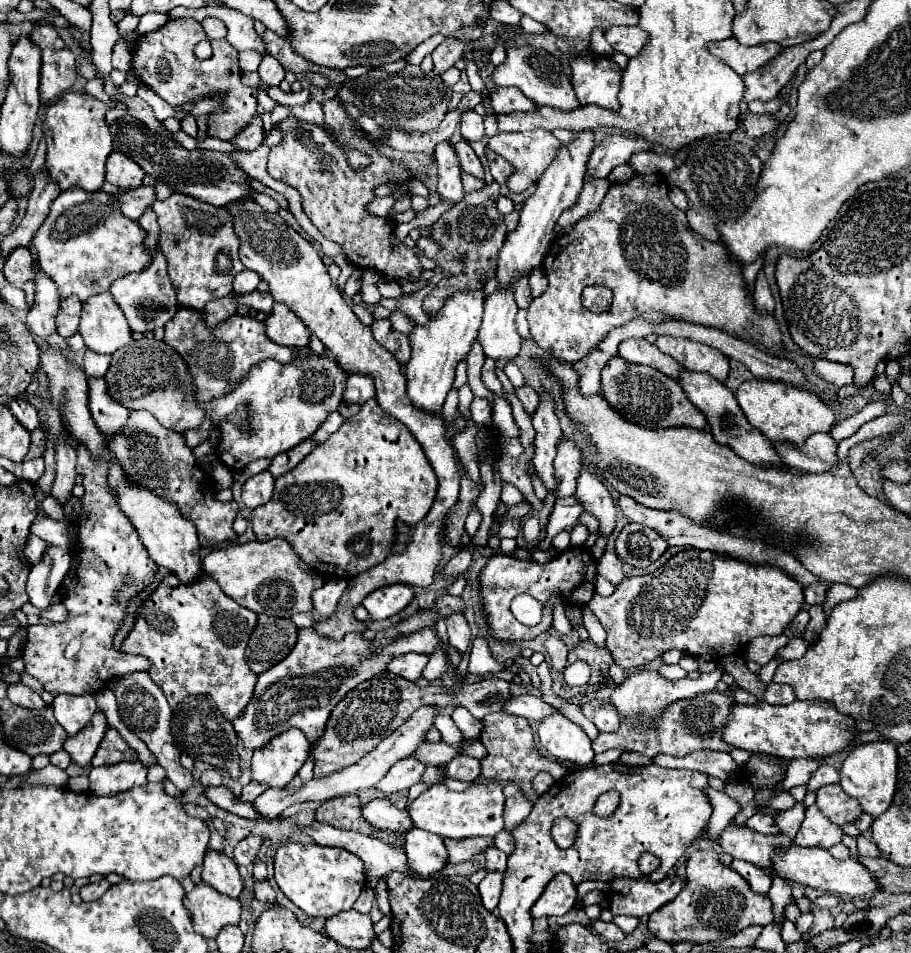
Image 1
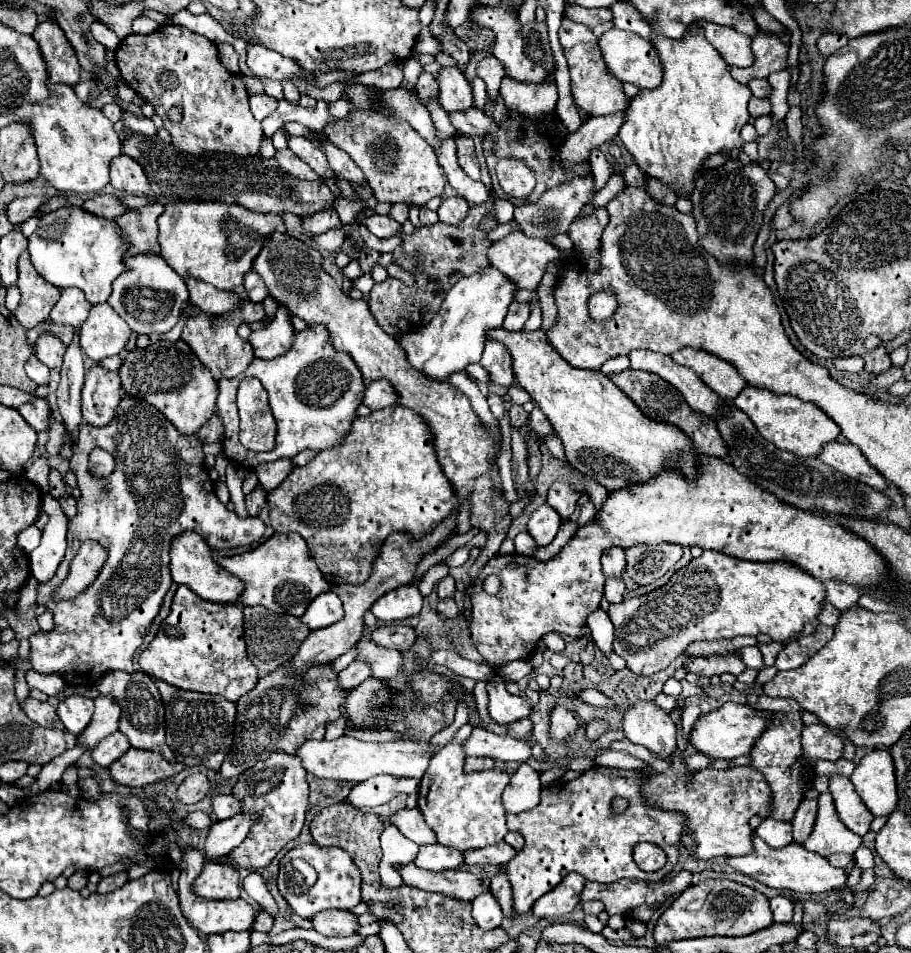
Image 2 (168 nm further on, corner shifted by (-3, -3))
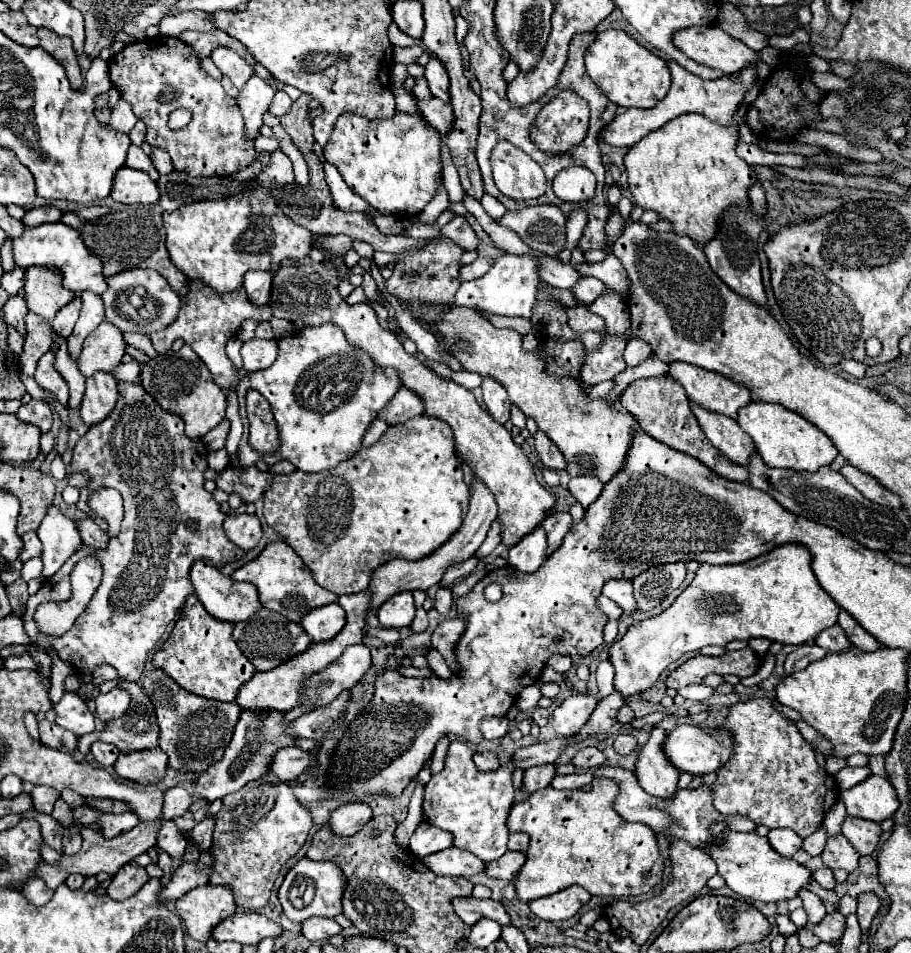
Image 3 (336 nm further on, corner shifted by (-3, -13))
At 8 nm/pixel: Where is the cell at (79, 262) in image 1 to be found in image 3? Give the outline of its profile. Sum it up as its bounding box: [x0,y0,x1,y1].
[12,222,106,294]

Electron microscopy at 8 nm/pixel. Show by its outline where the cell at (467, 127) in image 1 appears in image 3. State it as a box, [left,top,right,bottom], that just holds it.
[424,54,450,102]

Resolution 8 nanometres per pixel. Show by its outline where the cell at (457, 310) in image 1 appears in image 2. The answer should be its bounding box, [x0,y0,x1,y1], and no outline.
[400,266,516,382]

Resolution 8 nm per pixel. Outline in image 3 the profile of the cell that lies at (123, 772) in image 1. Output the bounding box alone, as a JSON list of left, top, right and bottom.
[114,748,168,788]

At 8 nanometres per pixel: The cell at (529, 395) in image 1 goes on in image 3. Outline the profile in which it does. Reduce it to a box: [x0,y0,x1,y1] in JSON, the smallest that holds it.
[534,430,566,470]

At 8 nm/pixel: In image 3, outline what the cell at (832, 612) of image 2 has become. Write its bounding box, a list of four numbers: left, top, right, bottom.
[816,624,850,652]

